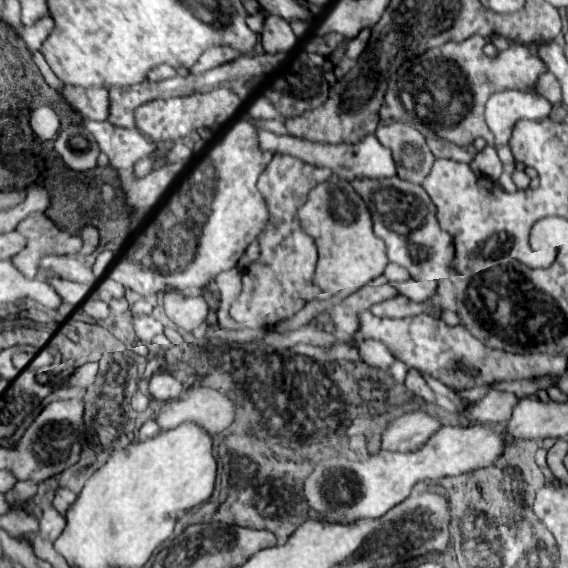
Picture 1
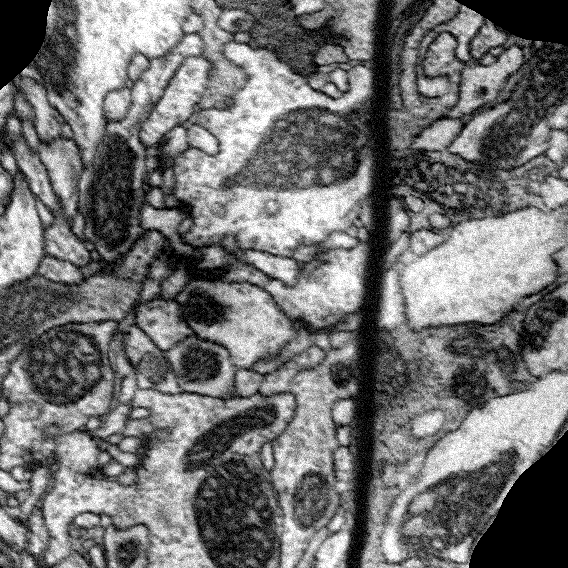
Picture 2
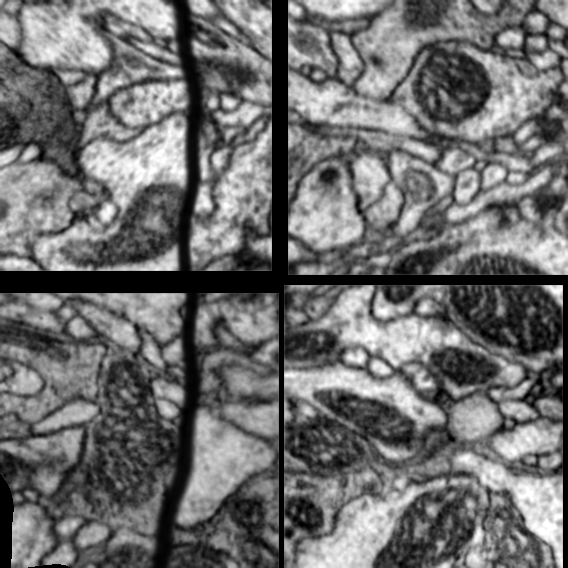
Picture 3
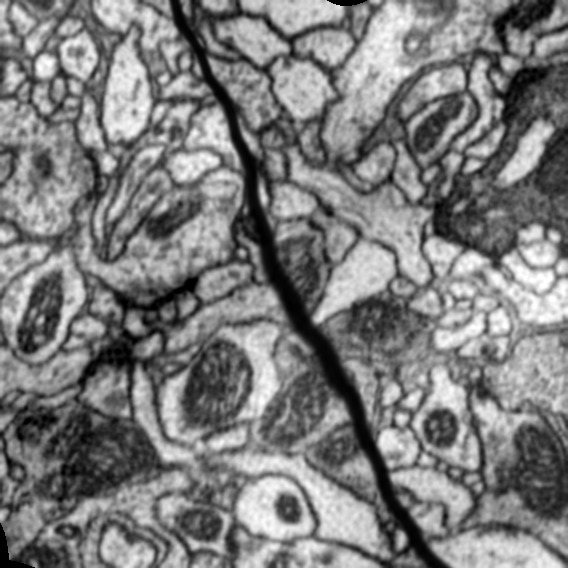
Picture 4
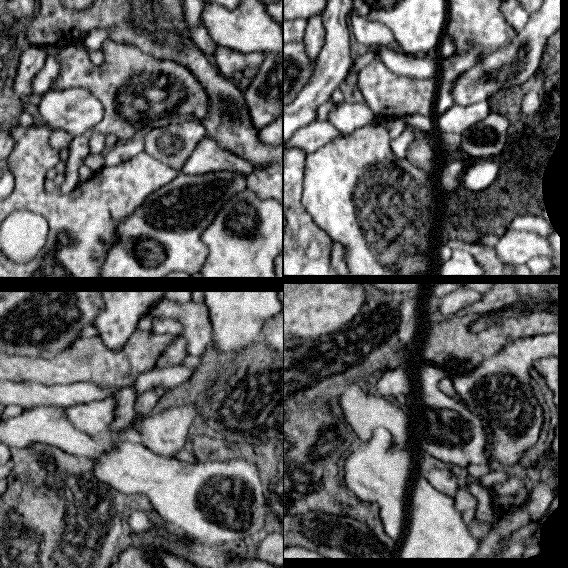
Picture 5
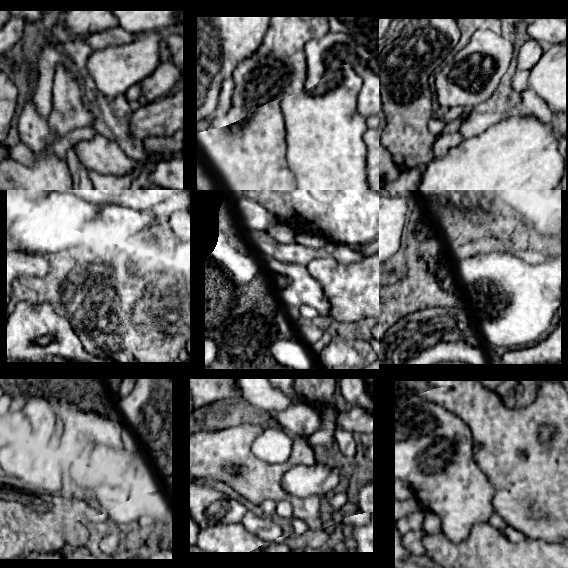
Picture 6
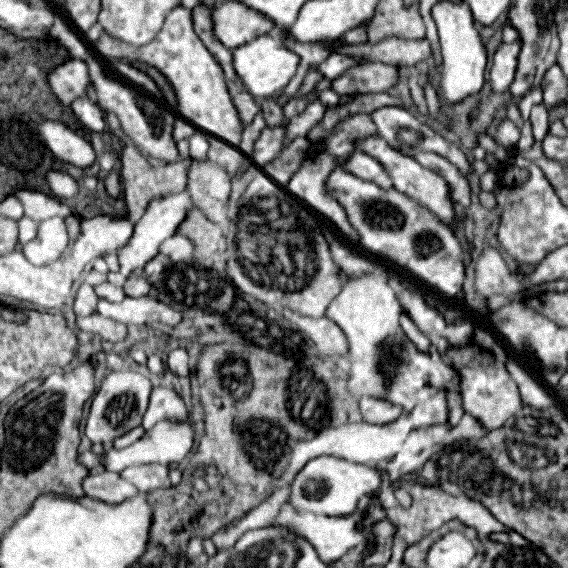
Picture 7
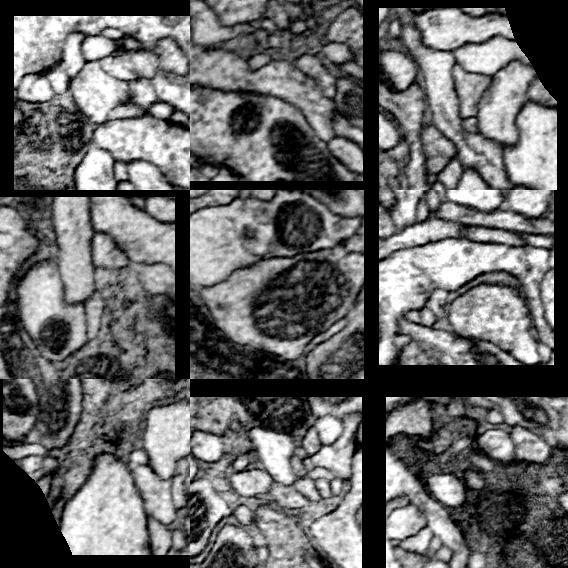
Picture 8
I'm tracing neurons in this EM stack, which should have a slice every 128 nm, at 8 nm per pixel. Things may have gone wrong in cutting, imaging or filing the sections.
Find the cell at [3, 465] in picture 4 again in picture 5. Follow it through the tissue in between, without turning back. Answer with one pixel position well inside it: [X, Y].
[0, 454]

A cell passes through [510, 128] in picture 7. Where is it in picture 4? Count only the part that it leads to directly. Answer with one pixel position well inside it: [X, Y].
[89, 131]

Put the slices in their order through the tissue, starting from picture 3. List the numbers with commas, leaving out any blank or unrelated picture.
3, 2, 1, 5, 6, 8, 7, 4

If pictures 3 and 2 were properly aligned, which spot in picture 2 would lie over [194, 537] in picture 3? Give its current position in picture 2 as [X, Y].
[522, 320]

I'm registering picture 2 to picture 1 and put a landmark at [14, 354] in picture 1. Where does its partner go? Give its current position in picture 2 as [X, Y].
[433, 41]

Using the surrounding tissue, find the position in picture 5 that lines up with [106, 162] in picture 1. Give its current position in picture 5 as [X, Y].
[458, 143]

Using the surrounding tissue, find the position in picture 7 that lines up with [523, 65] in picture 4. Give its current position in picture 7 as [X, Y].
[53, 34]

